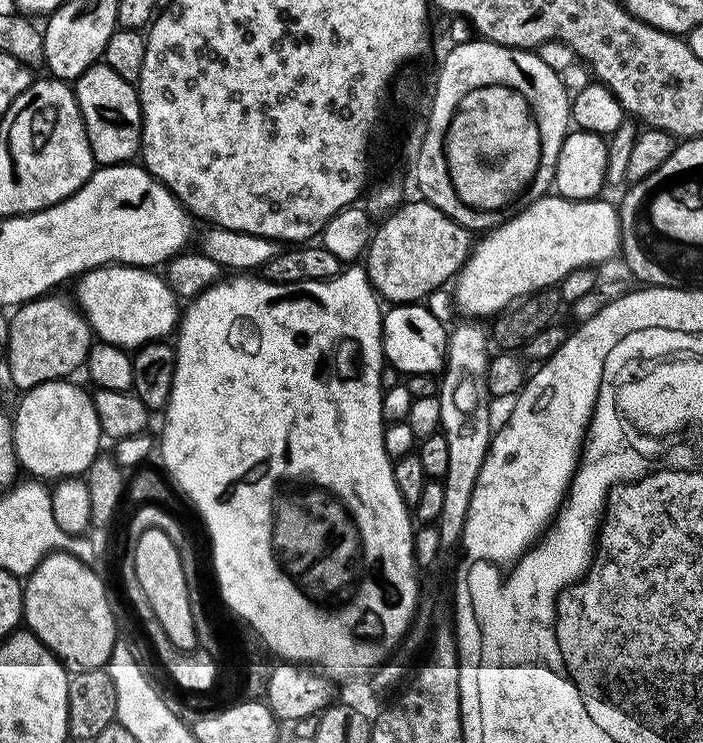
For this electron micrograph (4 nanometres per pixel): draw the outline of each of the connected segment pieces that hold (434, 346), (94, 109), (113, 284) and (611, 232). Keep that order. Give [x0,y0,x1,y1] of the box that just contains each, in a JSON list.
[[382,303,449,377],[74,62,142,165],[75,266,178,350],[454,194,620,318]]

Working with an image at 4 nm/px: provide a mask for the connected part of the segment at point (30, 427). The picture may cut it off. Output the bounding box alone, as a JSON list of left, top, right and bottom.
[12,379,102,482]

